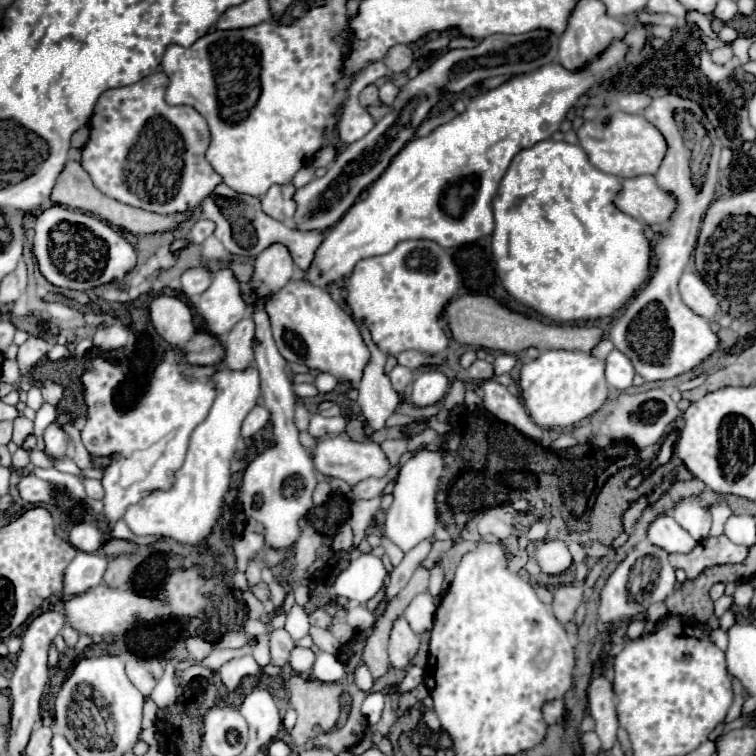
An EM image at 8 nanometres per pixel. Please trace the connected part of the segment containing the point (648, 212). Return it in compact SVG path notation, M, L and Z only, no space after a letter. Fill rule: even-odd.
M640 175L622 181L620 193L614 197L616 209L642 221L644 225L664 225L674 213L674 197L656 185L652 175Z

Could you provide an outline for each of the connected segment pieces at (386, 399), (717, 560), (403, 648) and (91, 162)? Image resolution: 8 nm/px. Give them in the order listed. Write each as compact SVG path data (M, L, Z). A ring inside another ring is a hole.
M352 315L352 319L360 327L362 339L364 339L366 347L370 349L370 361L368 361L364 375L362 375L362 381L358 385L356 403L360 407L360 413L366 417L366 423L370 425L370 429L380 431L386 427L388 417L398 409L400 395L392 389L390 379L384 373L384 365L386 365L388 357L384 353L380 353L380 349L376 349L364 321L356 319L354 315Z
M726 535L720 537L706 537L700 543L696 543L696 549L692 553L674 553L670 555L670 563L674 569L684 569L690 579L698 577L702 569L710 565L722 565L722 563L742 563L748 555L748 547L732 543Z
M398 617L390 631L390 663L398 669L404 669L412 663L416 651L420 647L420 637L410 629L404 617Z
M156 71L144 77L144 81L138 81L136 85L108 89L106 93L102 93L94 109L94 115L90 119L92 123L90 141L82 149L82 167L88 171L94 185L104 195L120 203L140 207L144 211L154 211L160 215L170 215L170 213L180 213L186 209L200 207L204 197L208 197L208 193L212 193L212 189L216 189L216 185L222 183L222 177L206 161L206 149L210 145L208 123L192 107L168 105L164 101L166 87L168 87L166 73ZM138 145L144 145L146 153L142 157L142 163L136 163L136 165L146 167L144 169L146 173L132 173L130 183L128 183L128 159L130 159L130 153L136 153Z

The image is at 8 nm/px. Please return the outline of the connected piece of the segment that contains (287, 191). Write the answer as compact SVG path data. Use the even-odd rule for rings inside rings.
M272 185L268 193L262 199L262 211L270 215L276 221L290 221L296 211L296 201L294 201L294 185Z

